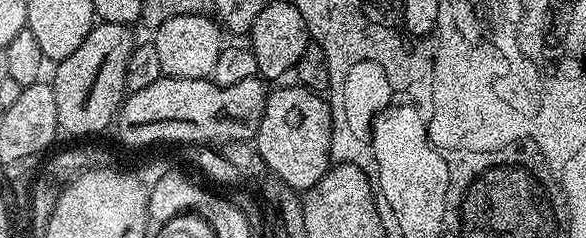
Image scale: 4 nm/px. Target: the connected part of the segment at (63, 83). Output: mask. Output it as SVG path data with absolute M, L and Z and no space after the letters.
M118 23L93 24L86 39L82 39L82 47L78 47L74 55L70 55L55 66L56 78L51 78L50 84L58 103L58 123L63 132L68 132L72 137L88 137L91 133L100 133L107 125L109 128L113 124L116 114L124 104L128 89L128 64L131 61L132 51L138 44L138 38L132 32L129 26Z

